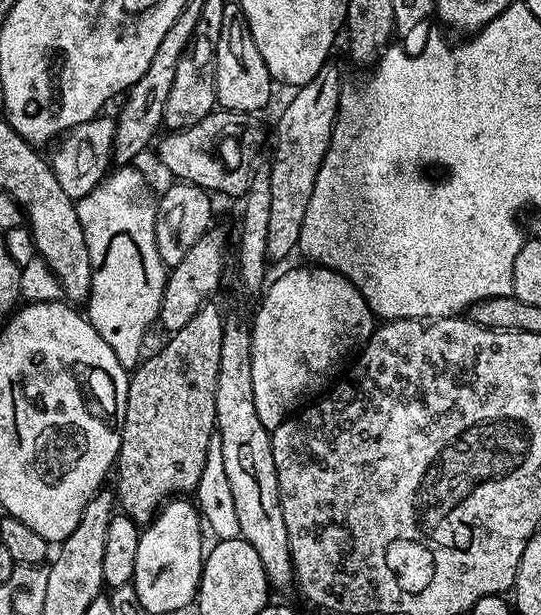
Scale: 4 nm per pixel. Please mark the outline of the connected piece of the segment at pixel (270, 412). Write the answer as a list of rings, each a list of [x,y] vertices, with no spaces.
[[[305,266],[309,267],[285,271],[274,283],[272,280],[260,296],[257,316],[251,319],[251,385],[255,389],[255,413],[259,413],[259,421],[263,421],[271,433],[294,409],[320,396],[342,374],[347,360],[364,347],[375,330],[373,310],[352,283],[327,267]]]

